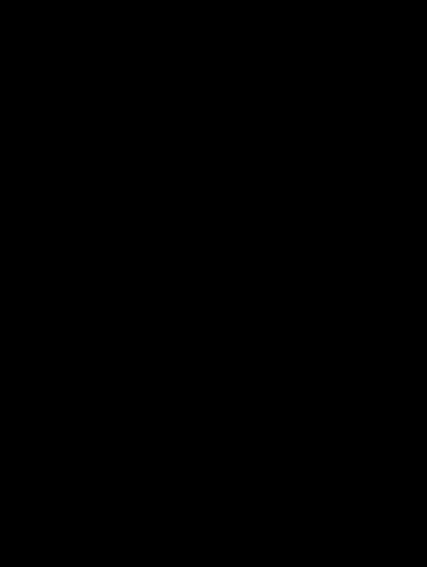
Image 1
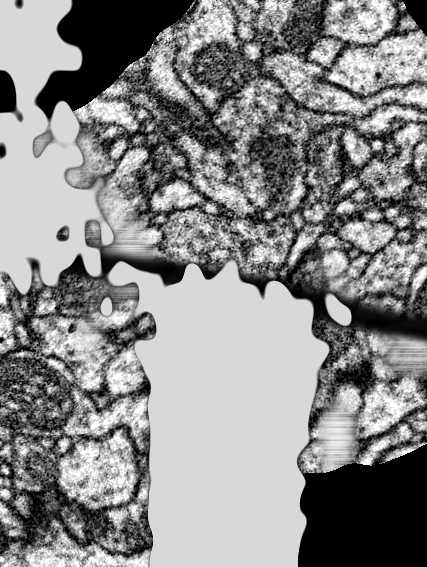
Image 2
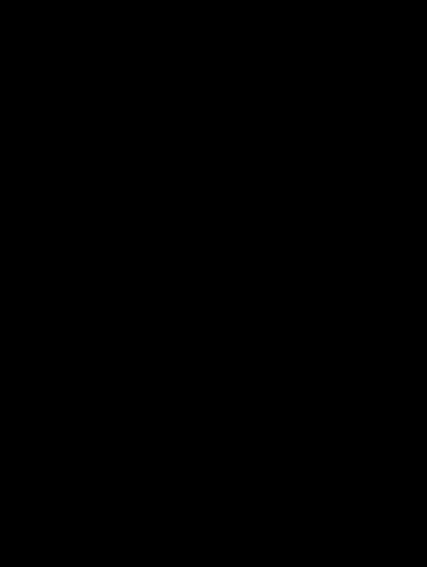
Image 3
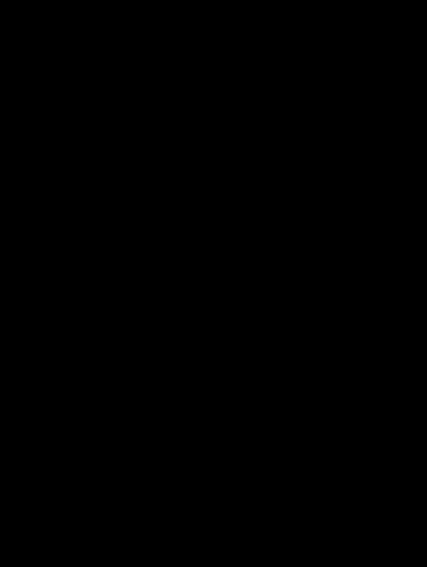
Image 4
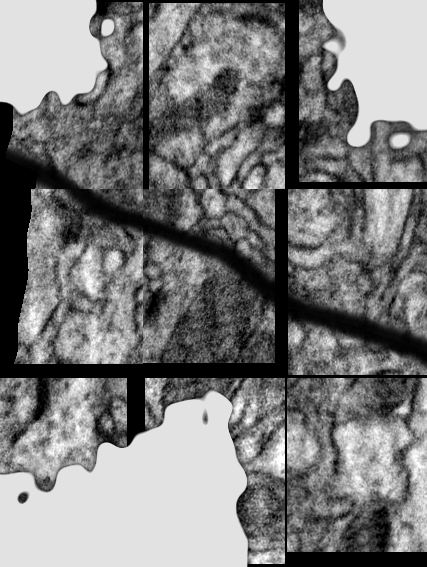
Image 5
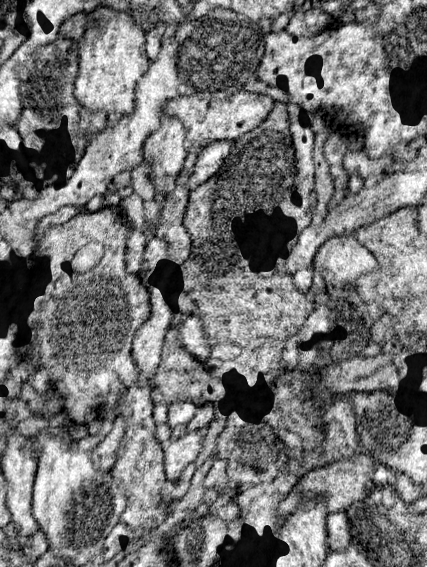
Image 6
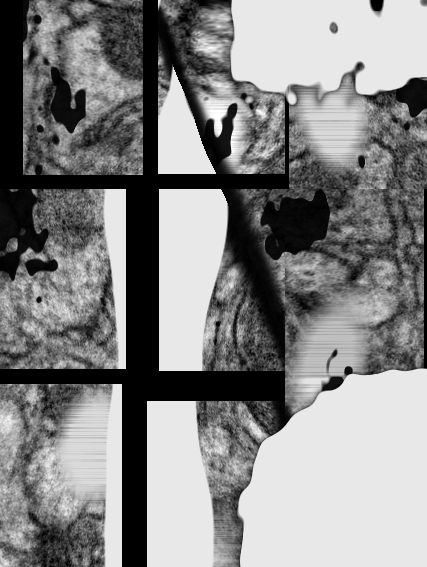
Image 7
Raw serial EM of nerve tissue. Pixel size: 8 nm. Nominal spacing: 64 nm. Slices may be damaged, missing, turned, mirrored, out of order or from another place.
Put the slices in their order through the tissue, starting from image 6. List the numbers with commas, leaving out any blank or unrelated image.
6, 2, 7, 5

